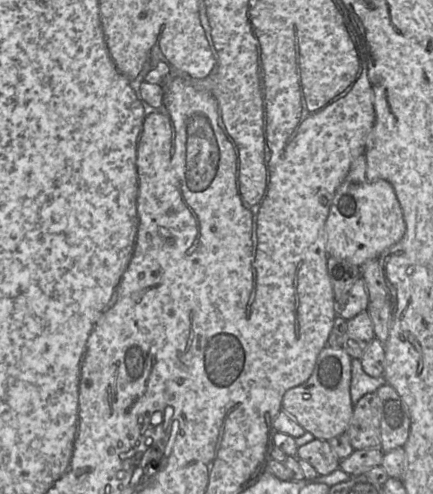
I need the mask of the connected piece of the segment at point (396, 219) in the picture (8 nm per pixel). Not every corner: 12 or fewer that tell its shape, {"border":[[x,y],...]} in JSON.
{"border":[[361,154],[325,222],[328,256],[363,266],[399,242],[403,212]]}

